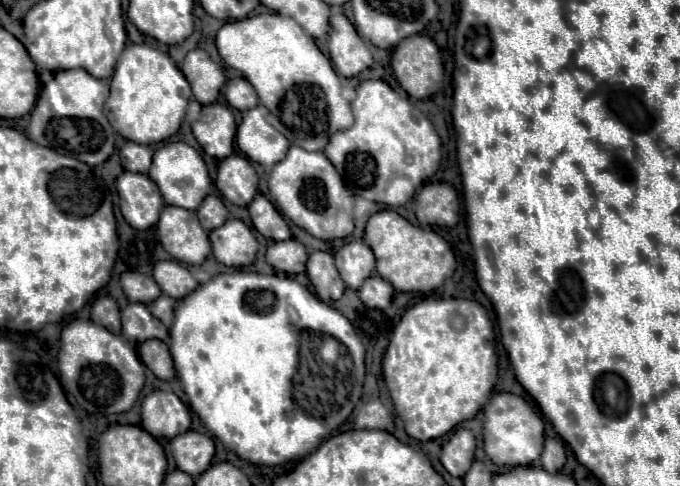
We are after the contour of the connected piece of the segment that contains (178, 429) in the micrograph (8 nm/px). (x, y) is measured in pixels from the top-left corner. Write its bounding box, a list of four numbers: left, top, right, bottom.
[142,390,190,438]

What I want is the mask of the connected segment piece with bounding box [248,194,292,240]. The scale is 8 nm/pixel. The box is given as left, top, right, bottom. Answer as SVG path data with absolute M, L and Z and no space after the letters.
M258 194L250 206L248 206L250 218L254 228L264 236L264 238L272 238L272 240L290 240L290 228L284 222L284 218L280 216L280 212L274 208L274 204L264 198L262 194Z

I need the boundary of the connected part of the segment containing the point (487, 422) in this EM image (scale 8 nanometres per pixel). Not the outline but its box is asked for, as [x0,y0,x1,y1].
[484,392,544,466]

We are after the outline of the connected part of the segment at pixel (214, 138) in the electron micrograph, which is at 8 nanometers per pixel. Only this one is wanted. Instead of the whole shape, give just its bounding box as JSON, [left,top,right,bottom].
[192,106,236,160]

